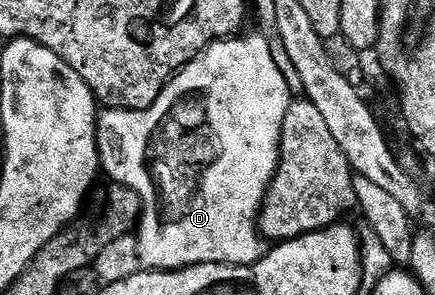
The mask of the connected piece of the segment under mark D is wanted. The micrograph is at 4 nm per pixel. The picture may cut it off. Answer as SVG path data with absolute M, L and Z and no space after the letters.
M258 32L252 34L244 33L242 36L232 36L222 39L218 42L211 43L195 61L184 66L161 92L161 96L157 96L157 100L147 110L109 110L104 109L98 115L95 127L97 128L97 144L99 145L99 161L101 170L104 175L108 174L110 181L117 186L124 186L126 190L130 190L136 199L141 203L141 213L137 218L137 237L139 240L139 261L146 269L149 270L184 270L187 266L197 266L199 264L225 264L226 266L251 266L255 262L260 262L265 253L265 242L259 232L259 211L263 208L263 201L267 195L267 190L271 186L271 181L275 179L275 173L279 167L279 145L281 144L281 132L285 124L285 116L289 112L293 95L289 84L285 84L285 76L281 76L281 68L277 68L277 64L273 61L273 52L269 52L269 44L263 39L263 35Z

